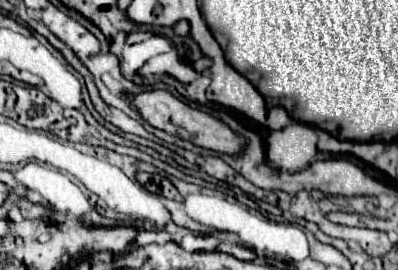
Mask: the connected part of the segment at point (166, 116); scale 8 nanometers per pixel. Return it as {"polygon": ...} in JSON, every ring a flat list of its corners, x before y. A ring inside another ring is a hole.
{"polygon":[[148,90,148,92,140,92,134,96,128,96,128,102,136,108,136,112,154,128,160,128,172,136,178,136,182,140,190,140,196,146,214,150,214,152,226,152,226,154,238,154,244,146,244,140,234,134,226,124,222,124,220,120,212,118,210,114,204,114,196,108,190,108,188,104,184,104,182,100,174,98,168,90]]}

